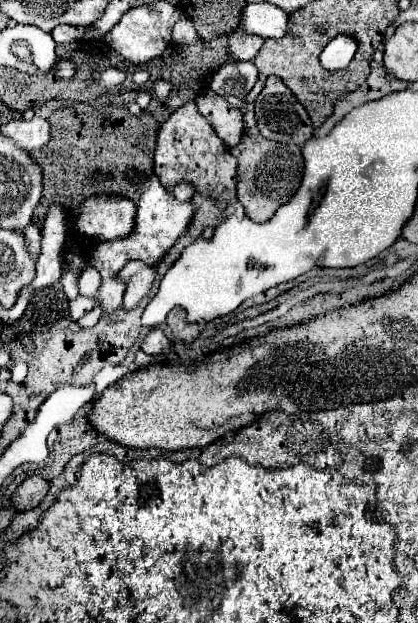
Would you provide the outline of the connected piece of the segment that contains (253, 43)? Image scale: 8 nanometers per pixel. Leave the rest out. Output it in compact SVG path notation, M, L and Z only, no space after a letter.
M237 28L229 36L229 56L233 62L235 60L239 60L239 62L253 60L257 56L257 52L261 50L261 46L263 46L263 38L247 36L247 34L243 34L241 28Z

